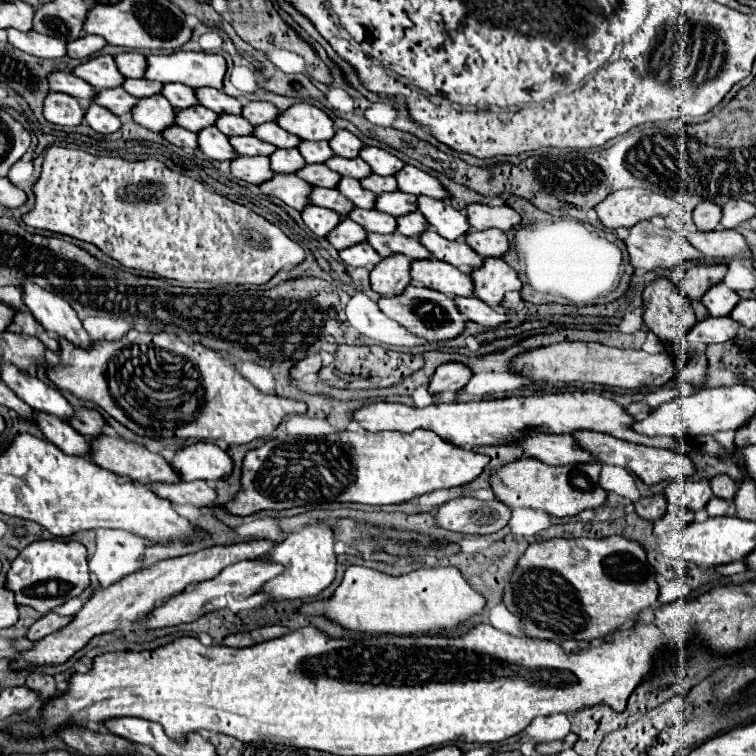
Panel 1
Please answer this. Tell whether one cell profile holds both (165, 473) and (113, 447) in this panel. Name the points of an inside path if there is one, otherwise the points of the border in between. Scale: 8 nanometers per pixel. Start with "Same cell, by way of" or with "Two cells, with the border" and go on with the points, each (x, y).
Same cell, by way of (163, 474)

